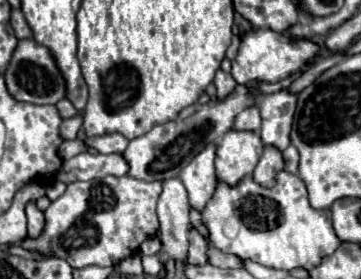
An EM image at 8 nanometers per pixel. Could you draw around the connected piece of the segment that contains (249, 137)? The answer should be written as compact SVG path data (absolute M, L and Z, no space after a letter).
M230 130L224 134L216 150L216 176L218 182L236 186L244 176L252 174L258 158L262 156L264 144L256 132Z

